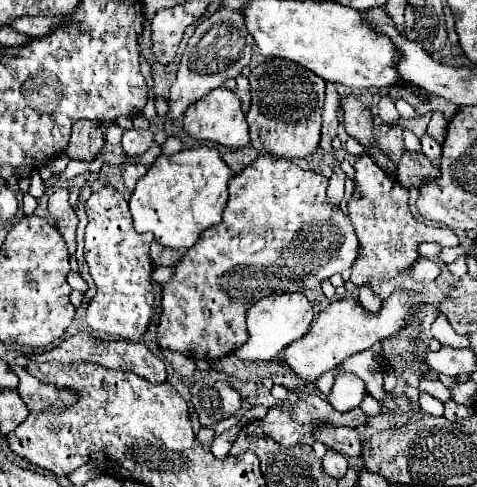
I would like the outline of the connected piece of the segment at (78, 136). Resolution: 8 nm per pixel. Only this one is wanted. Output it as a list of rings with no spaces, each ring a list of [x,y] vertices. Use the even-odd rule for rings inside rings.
[[[80,120],[72,126],[66,154],[78,162],[92,162],[104,146],[104,132],[98,122]]]

